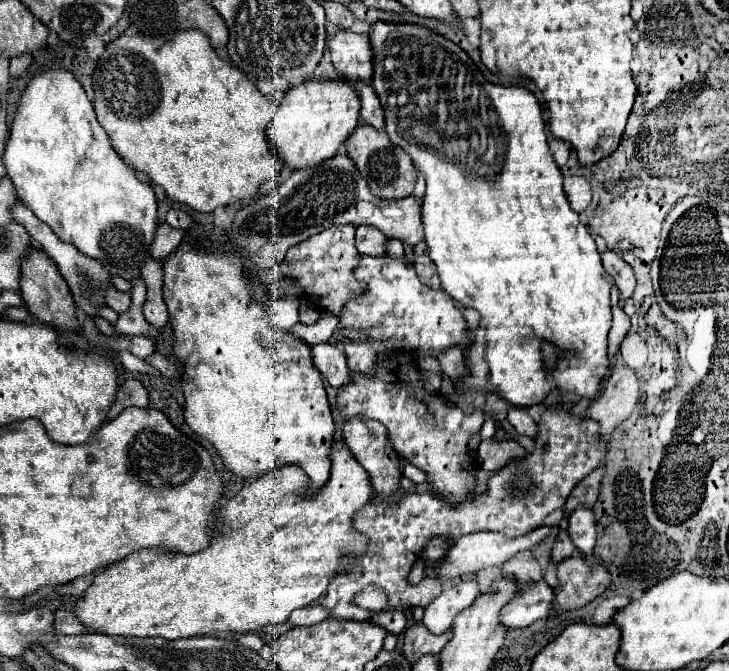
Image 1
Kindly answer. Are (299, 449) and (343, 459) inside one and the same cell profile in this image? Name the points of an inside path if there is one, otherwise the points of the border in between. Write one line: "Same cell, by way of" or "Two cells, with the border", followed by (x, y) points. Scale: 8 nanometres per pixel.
Two cells, with the border (309, 494), (321, 491), (321, 488), (324, 488), (325, 484), (329, 481), (332, 468), (330, 455), (334, 447)

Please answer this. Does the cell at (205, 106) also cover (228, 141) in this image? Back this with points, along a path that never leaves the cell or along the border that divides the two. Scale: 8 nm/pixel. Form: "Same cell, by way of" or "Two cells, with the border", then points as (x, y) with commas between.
Same cell, by way of (225, 125)

